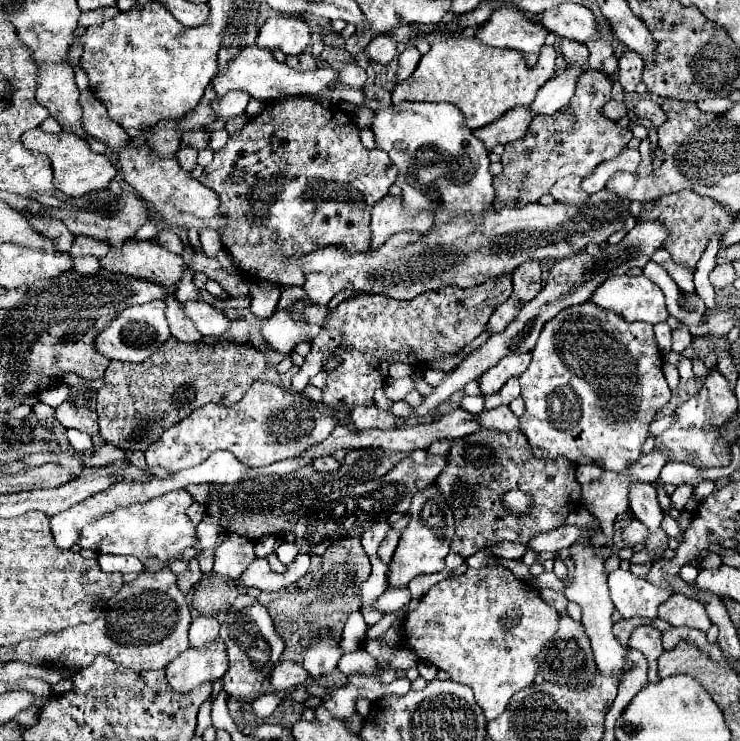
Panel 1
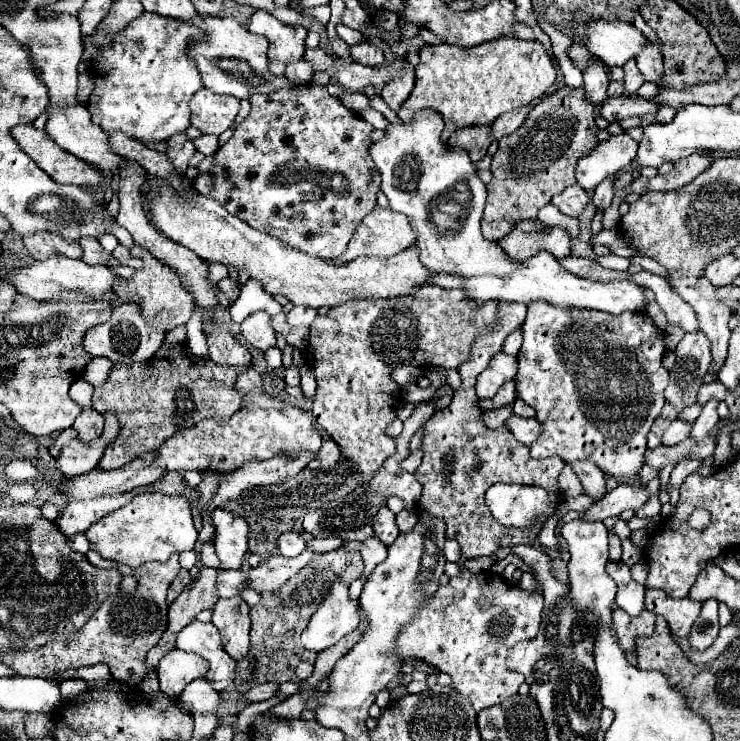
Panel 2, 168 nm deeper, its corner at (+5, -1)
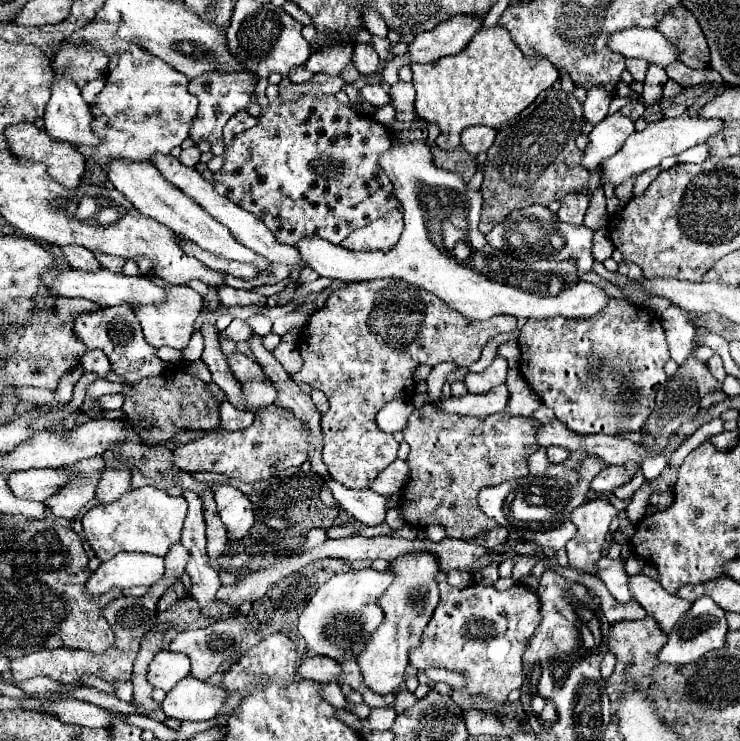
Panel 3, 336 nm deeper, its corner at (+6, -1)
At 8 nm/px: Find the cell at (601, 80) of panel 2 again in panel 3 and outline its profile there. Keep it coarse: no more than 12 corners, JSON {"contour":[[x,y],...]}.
{"contour":[[588,88],[584,120],[598,124],[608,116],[612,94]]}

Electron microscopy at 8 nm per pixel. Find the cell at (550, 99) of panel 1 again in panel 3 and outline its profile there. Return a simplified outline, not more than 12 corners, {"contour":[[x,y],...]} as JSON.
{"contour":[[488,126],[462,132],[462,146],[470,154],[486,152],[496,138]]}

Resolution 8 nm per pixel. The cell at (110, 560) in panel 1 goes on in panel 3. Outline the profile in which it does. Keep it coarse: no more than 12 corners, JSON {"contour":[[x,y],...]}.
{"contour":[[116,554],[88,578],[88,594],[152,586],[164,558]]}

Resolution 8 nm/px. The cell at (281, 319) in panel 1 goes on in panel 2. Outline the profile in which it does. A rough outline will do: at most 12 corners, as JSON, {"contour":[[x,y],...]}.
{"contour":[[255,312],[241,324],[247,344],[261,352],[277,346],[267,312]]}

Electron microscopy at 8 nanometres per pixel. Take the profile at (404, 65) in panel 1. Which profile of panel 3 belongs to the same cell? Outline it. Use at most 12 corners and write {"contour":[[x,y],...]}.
{"contour":[[414,84],[390,86],[396,120],[418,120],[414,110]]}

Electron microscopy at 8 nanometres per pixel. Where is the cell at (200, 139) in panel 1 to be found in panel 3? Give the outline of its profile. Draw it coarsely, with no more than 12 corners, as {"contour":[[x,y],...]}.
{"contour":[[196,146],[182,150],[180,162],[196,166],[200,150]]}

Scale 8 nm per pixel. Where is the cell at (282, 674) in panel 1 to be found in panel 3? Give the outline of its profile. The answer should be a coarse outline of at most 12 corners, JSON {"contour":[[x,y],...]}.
{"contour":[[308,658],[298,673],[318,682],[338,682],[342,666],[330,658]]}

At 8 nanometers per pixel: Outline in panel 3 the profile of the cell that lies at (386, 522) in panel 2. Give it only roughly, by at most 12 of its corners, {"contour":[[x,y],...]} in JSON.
{"contour":[[332,478],[324,484],[358,522],[378,526],[386,516],[384,496],[344,488]]}

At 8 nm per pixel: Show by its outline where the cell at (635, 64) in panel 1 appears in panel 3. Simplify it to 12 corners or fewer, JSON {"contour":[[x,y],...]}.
{"contour":[[626,58],[626,68],[634,80],[642,82],[648,62],[640,58]]}

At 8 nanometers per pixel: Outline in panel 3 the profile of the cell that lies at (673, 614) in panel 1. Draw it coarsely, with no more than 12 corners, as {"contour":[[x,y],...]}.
{"contour":[[646,574],[630,576],[630,592],[668,634],[692,606]]}

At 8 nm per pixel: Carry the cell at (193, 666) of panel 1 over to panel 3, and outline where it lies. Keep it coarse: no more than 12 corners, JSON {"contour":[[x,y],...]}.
{"contour":[[158,652],[148,682],[170,692],[190,676],[188,656]]}

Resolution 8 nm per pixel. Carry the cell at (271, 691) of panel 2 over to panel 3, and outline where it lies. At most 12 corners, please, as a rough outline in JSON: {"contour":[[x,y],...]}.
{"contour":[[180,680],[162,700],[178,720],[212,720],[226,690]]}

